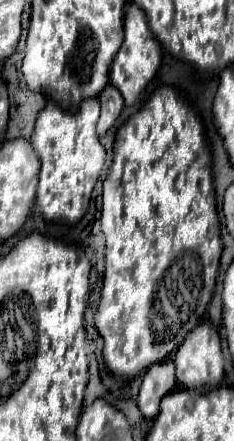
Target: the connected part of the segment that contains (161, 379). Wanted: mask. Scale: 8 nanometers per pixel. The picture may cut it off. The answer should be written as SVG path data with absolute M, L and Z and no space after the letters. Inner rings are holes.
M161 361L157 365L151 365L141 381L141 389L139 389L139 409L145 417L153 419L159 411L159 401L163 395L167 395L173 387L177 385L175 379L175 369L173 369L173 361Z

